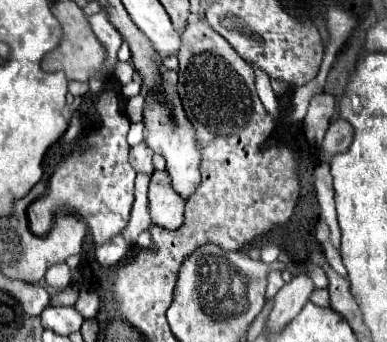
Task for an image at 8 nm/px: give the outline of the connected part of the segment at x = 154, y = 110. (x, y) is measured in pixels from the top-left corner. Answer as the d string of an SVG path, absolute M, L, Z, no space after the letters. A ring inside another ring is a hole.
M164 71L162 73L162 97L166 101L158 101L154 95L148 95L148 103L144 107L144 139L146 143L154 149L154 153L160 153L166 159L166 171L172 177L172 187L174 191L182 197L188 199L200 185L200 151L196 147L194 139L194 129L186 119L186 113L182 109L182 103L176 93L176 81L178 75L176 71Z

